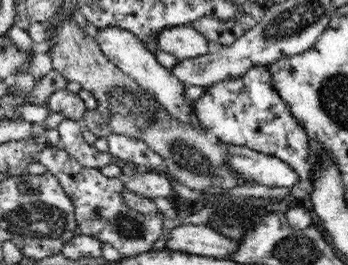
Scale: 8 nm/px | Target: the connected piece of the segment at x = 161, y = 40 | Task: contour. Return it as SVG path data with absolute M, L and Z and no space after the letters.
M190 25L164 28L157 35L157 45L177 59L192 59L212 51L213 44Z

